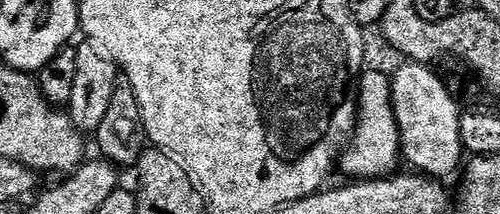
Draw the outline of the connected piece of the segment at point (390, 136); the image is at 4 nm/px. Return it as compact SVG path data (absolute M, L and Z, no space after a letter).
M368 69L359 84L359 116L355 137L353 144L342 155L341 170L351 180L374 180L390 175L398 162L401 162L401 145L395 108L391 103L391 78L379 70Z

